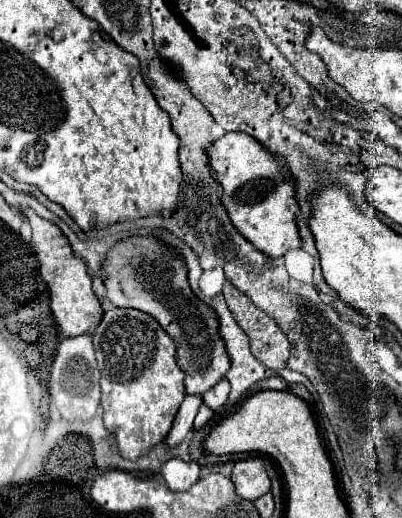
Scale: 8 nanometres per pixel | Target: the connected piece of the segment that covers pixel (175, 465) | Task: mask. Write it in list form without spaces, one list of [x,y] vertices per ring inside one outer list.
[[[170,459],[162,465],[162,477],[166,479],[168,487],[172,491],[186,491],[198,481],[200,465],[196,461],[182,461],[182,459]]]

